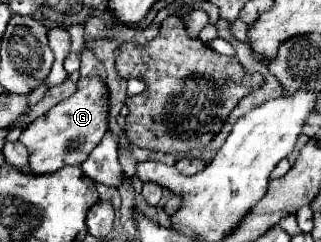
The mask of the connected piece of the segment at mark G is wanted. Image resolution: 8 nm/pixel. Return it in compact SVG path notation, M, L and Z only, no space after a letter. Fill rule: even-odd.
M81 77L71 97L23 129L19 139L29 149L29 173L51 175L69 163L81 165L89 157L107 131L107 93L109 89L99 77Z

